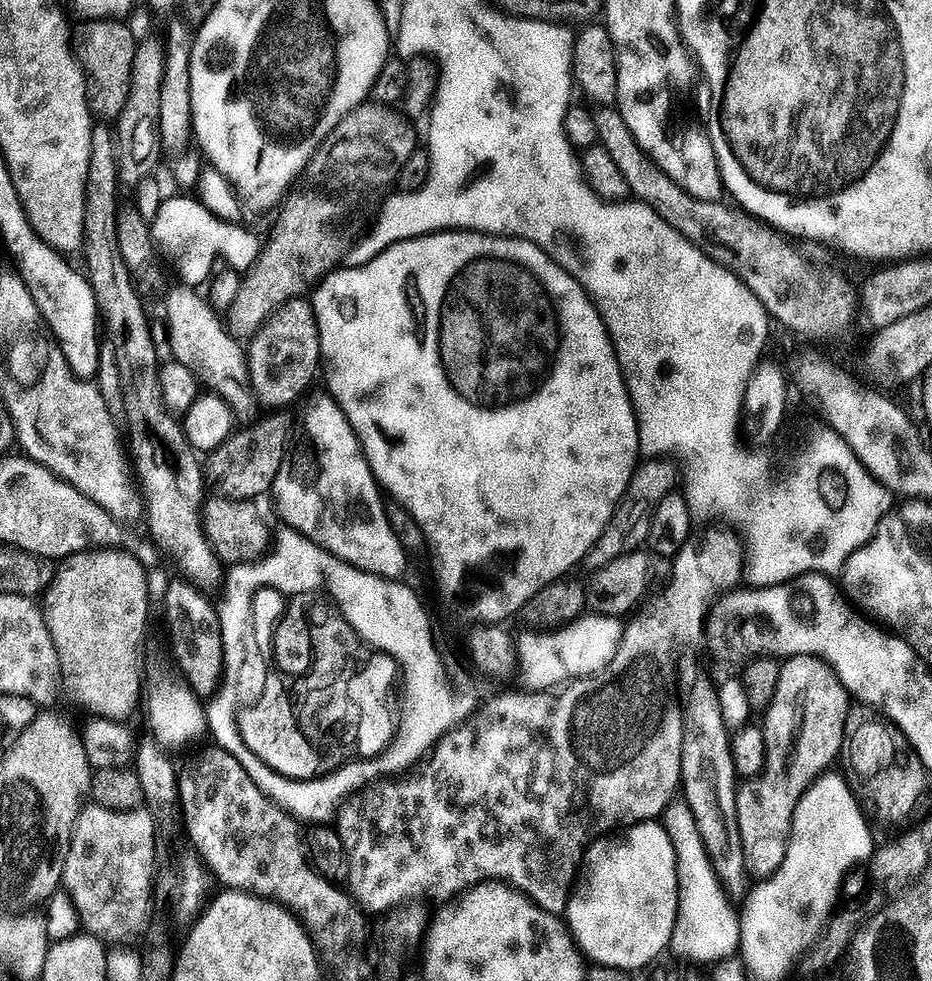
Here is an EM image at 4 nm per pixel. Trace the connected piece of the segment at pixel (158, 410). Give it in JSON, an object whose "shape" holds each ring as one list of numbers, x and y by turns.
{"shape":[[154,391,153,395,155,410,149,420,149,428,162,445,163,459,159,461,157,472,150,483,152,493,148,496,148,524,152,527,157,542,164,544,165,550,184,571,181,572,183,579,191,580,206,590,216,587,219,589,225,583,226,568,220,563,220,557,204,534,202,509,206,495,204,496,204,472,200,469,201,457,184,433,183,423,178,419,177,413,169,409,163,400,162,392]]}

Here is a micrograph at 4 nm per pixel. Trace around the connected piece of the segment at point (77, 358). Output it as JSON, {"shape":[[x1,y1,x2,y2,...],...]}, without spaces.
{"shape":[[41,240,25,241,24,249,16,260,24,266,23,275,35,287,40,286,53,303,45,307,44,316,73,372,84,381,95,379,102,358,102,317,92,283,84,274,82,276,68,264,61,253]]}

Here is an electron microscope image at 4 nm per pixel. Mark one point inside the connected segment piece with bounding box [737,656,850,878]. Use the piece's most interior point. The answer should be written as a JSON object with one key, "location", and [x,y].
{"location":[804,731]}

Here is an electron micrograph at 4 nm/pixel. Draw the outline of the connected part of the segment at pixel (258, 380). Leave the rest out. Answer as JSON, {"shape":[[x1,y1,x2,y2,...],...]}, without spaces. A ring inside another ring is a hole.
{"shape":[[307,299,290,300,251,337,251,340,252,349,249,347,246,352,250,388,253,388,257,398,270,408,268,410,291,409,291,404,298,403,307,394,308,387,315,382,316,375,320,372,320,364,322,368,324,346,320,341,320,323,316,321,316,311]]}

